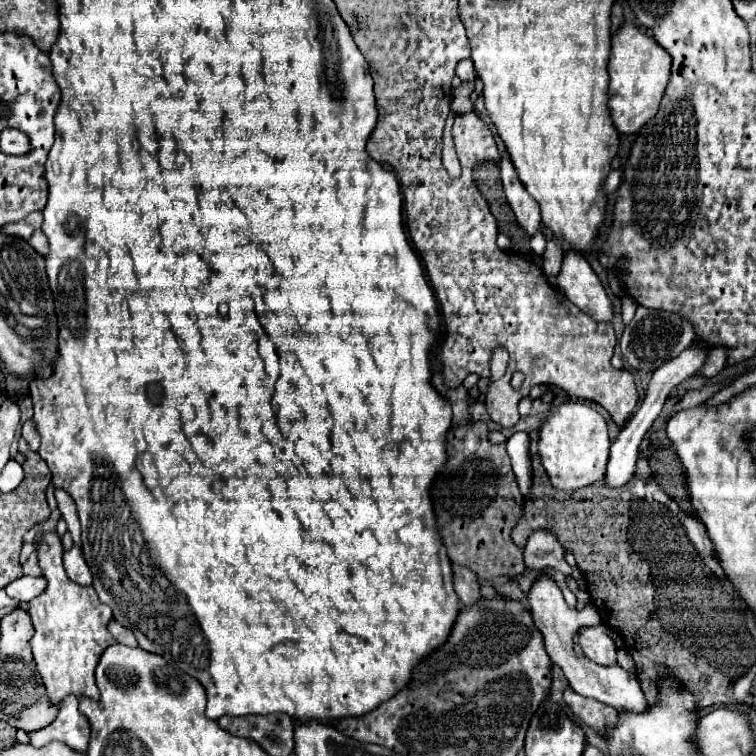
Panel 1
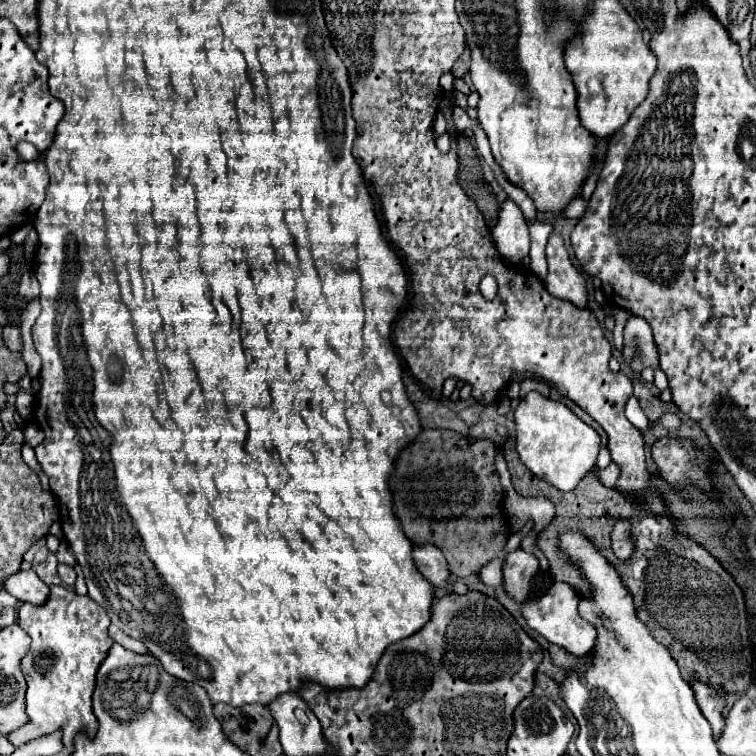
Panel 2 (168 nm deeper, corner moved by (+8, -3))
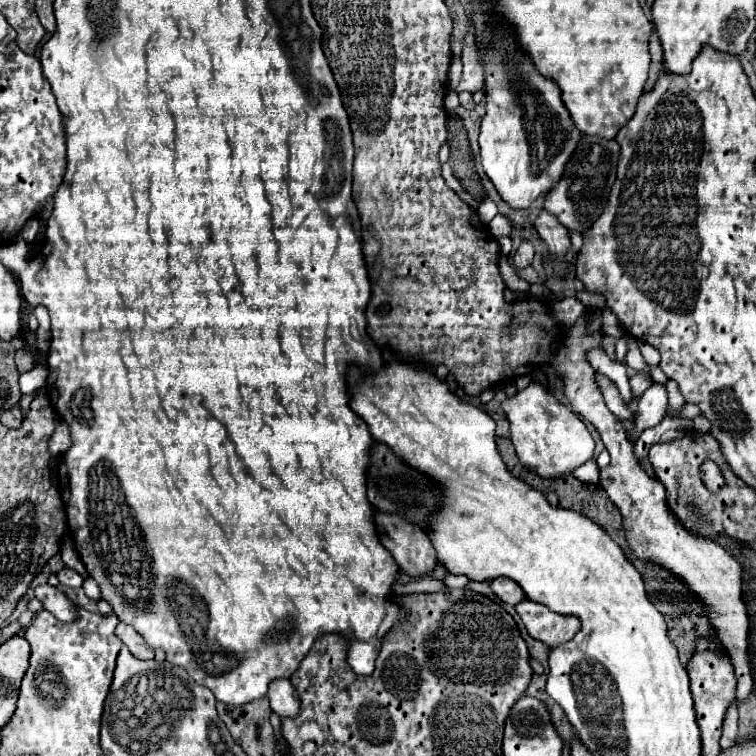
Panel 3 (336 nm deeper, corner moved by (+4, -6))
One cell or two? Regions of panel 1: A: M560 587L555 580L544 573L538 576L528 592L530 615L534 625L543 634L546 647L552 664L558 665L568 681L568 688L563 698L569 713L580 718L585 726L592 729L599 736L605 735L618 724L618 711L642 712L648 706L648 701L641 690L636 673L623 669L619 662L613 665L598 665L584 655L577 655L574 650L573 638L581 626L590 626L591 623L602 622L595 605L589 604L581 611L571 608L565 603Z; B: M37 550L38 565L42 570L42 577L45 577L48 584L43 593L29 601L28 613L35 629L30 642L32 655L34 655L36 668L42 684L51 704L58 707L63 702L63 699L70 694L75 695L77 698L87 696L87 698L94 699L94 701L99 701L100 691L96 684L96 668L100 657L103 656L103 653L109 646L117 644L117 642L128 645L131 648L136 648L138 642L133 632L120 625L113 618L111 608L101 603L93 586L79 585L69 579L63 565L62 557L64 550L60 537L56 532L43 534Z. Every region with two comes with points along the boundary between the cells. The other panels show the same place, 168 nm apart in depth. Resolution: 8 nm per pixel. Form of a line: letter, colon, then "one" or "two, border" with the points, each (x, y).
A: two, border (568, 687), (580, 695), (594, 698), (618, 710)
B: two, border (112, 617), (107, 623), (107, 630), (117, 641)

